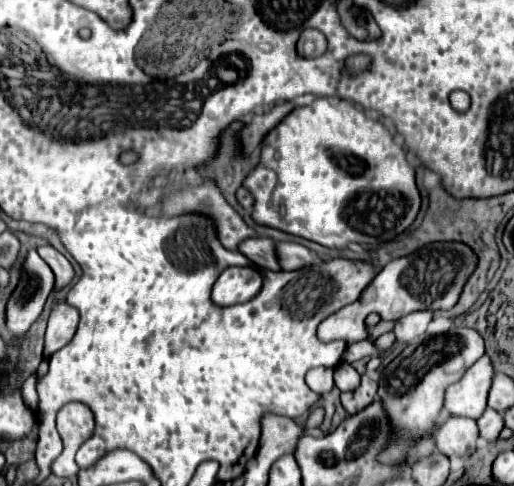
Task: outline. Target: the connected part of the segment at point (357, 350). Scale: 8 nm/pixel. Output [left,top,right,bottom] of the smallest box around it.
[344,341,386,363]

